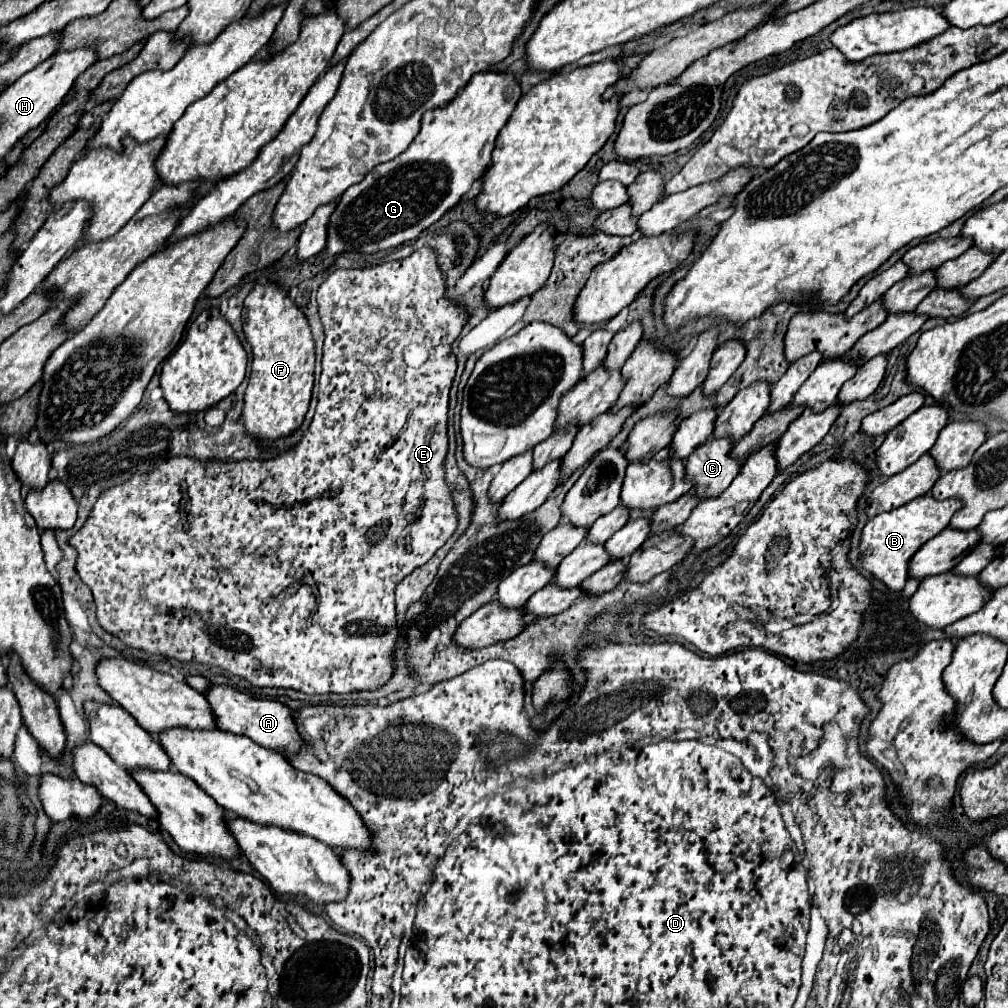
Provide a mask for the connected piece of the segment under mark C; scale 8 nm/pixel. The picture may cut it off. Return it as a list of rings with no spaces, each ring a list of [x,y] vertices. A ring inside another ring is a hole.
[[[710,436],[686,460],[686,478],[694,480],[694,490],[702,500],[718,496],[740,472],[742,462],[730,456],[732,448],[732,438]]]

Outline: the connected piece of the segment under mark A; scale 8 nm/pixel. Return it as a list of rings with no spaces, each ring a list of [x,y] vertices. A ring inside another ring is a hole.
[[[210,684],[208,690],[204,692],[204,696],[206,696],[208,704],[212,706],[216,728],[234,732],[234,734],[244,734],[244,736],[252,738],[256,744],[278,750],[282,754],[294,754],[302,748],[304,742],[300,740],[300,734],[296,730],[292,710],[288,706],[284,706],[282,702],[258,700],[258,698],[252,698],[252,696],[238,692],[224,684]]]

